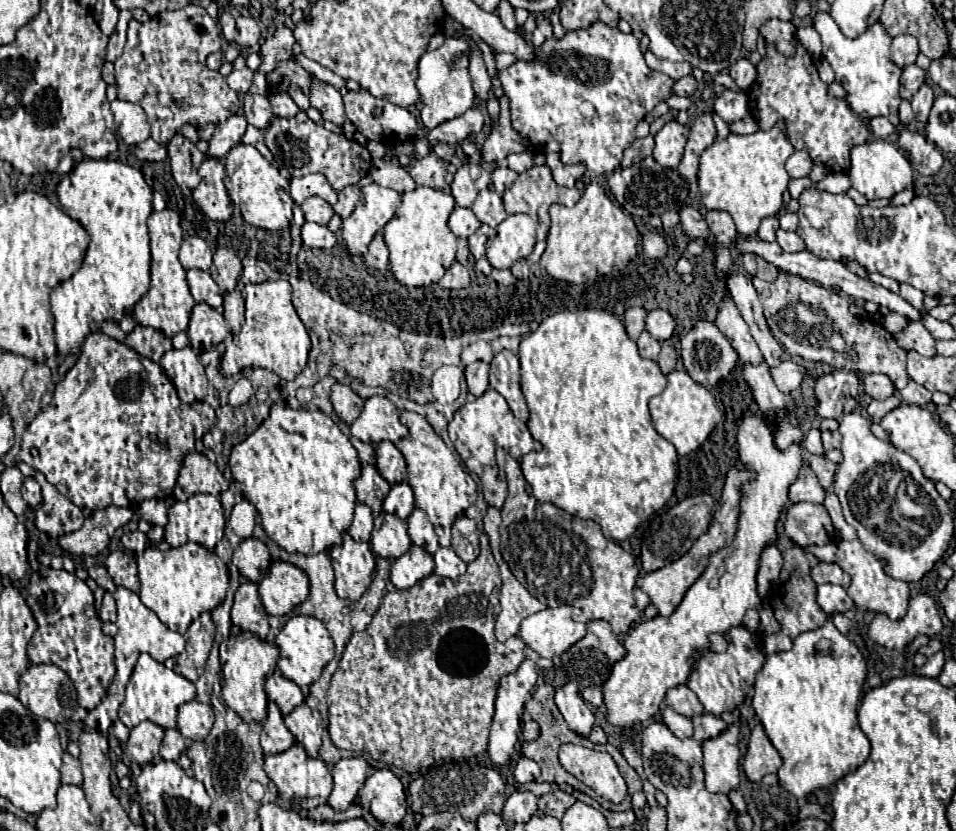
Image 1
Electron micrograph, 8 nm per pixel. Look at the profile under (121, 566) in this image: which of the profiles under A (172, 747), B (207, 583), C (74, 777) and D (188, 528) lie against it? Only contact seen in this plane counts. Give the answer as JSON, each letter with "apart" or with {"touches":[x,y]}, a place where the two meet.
{"A":"apart","B":{"touches":[137,575]},"C":"apart","D":"apart"}

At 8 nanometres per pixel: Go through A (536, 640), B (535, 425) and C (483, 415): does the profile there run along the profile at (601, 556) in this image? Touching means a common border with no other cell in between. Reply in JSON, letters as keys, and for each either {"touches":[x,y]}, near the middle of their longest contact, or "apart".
{"A":{"touches":[569,605]},"B":{"touches":[563,509]},"C":{"touches":[507,453]}}

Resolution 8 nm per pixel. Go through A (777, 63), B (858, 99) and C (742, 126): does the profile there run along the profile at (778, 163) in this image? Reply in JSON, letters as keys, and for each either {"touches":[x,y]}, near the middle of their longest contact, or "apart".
{"A":{"touches":[784,128]},"B":"apart","C":{"touches":[744,134]}}

